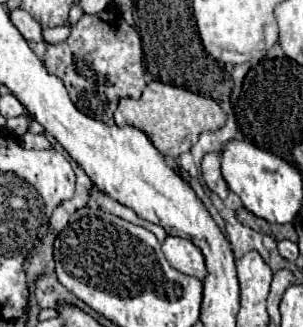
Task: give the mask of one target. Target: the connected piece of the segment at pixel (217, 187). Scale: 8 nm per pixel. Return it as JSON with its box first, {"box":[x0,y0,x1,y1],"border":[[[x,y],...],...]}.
{"box":[201,154,229,200],"border":[[[205,154],[201,160],[201,172],[203,172],[203,180],[205,180],[207,188],[225,200],[229,194],[229,188],[227,188],[227,184],[223,186],[219,154]]]}

